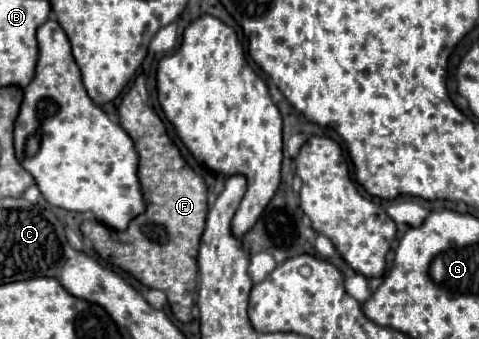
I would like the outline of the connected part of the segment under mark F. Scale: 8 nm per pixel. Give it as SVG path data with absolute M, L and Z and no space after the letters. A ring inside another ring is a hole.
M142 75L136 77L130 91L124 95L118 115L120 125L130 133L130 137L134 137L134 145L140 155L142 165L138 175L142 177L146 211L138 215L124 233L116 233L98 221L84 221L80 227L82 235L94 243L96 253L104 261L132 273L146 287L164 291L176 319L188 323L192 321L192 307L198 285L198 245L208 213L206 183L184 161L180 149L168 137L166 125L148 105L148 91Z

